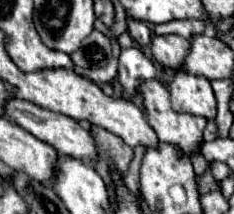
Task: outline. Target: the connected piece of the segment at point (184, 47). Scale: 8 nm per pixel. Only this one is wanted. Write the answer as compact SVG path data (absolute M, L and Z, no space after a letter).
M164 35L152 37L152 55L154 59L168 69L180 69L186 53L190 51L190 41L180 35Z

